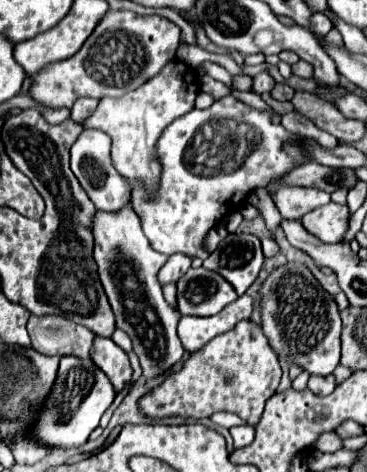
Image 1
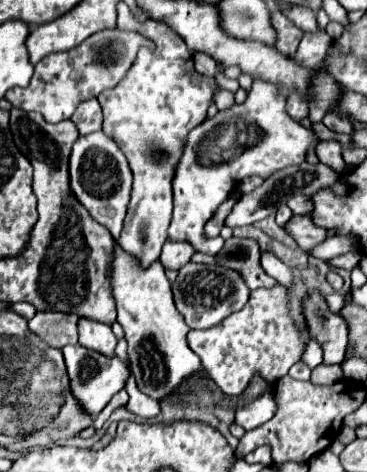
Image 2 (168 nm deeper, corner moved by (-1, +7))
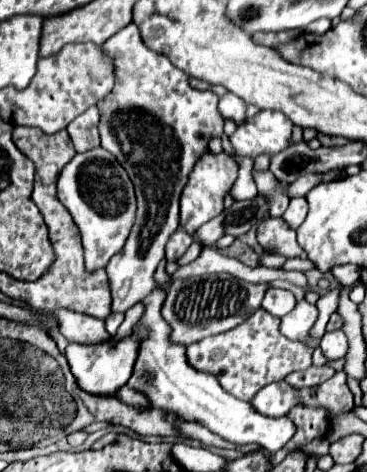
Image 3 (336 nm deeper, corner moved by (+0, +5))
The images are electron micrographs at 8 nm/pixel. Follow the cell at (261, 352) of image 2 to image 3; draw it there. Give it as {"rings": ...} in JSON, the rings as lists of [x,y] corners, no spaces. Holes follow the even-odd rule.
{"rings":[[[259,307],[237,327],[191,343],[187,347],[189,363],[199,369],[215,375],[229,395],[241,401],[251,401],[251,397],[265,385],[285,379],[291,371],[303,371],[311,367],[313,347],[303,341],[291,341],[279,331],[279,317],[271,315]]]}

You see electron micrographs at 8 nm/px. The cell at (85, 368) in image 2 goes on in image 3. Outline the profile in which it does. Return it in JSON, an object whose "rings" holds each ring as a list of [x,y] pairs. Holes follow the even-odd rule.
{"rings":[[[141,327],[137,333],[127,335],[119,343],[113,343],[113,341],[99,343],[99,345],[69,343],[65,349],[65,357],[71,365],[71,373],[75,375],[79,387],[91,395],[101,395],[101,397],[115,395],[115,391],[119,391],[119,387],[123,387],[127,383],[127,379],[131,377],[135,355],[139,349],[139,339],[143,339],[145,335],[147,335],[147,331]]]}

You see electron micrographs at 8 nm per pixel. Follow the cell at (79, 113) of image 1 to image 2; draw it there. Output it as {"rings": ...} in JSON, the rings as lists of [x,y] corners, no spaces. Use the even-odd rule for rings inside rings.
{"rings":[[[90,99],[78,105],[78,109],[72,115],[72,123],[76,125],[80,135],[96,133],[102,129],[102,109],[98,99]]]}

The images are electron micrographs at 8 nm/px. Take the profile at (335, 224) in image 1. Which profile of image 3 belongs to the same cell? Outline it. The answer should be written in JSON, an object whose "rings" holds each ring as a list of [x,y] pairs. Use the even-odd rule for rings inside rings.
{"rings":[[[267,217],[257,227],[257,241],[263,249],[271,253],[281,253],[285,257],[301,257],[303,249],[295,239],[295,229],[291,229],[283,219]]]}

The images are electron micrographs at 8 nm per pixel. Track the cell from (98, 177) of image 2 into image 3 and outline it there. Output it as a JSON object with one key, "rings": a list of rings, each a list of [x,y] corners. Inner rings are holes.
{"rings":[[[103,147],[77,153],[59,173],[57,197],[69,209],[81,231],[87,271],[105,267],[111,255],[127,241],[135,219],[135,193],[127,171],[119,165],[117,157]]]}

